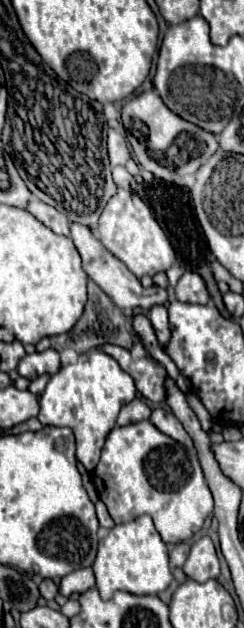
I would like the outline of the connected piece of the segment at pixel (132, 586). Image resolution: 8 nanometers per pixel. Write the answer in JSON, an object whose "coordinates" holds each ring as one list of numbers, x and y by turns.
{"coordinates":[[140,516,126,524,116,524,108,536,100,540,92,570,96,576,96,588,104,600,110,600,116,590,130,594,158,594,172,582,168,548,148,516]]}

